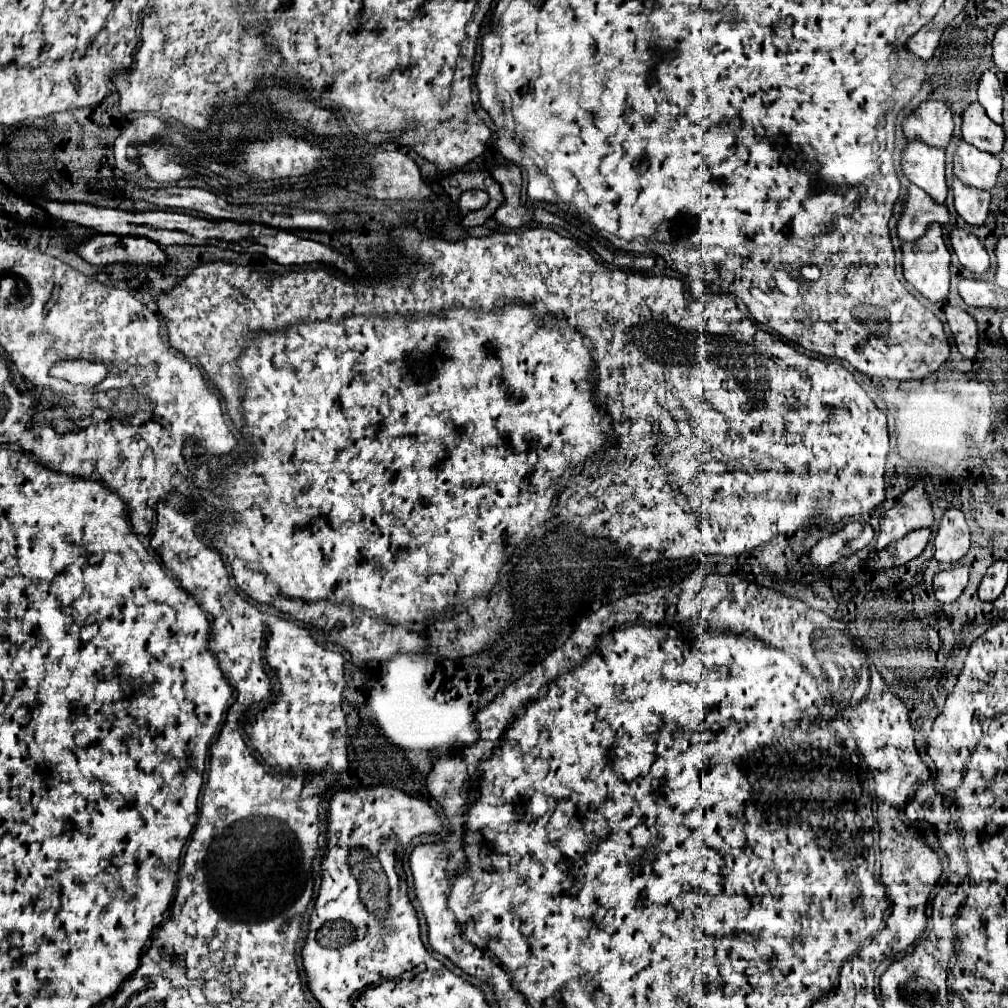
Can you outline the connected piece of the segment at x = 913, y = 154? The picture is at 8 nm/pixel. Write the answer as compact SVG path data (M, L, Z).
M907 142L901 164L911 184L931 194L935 202L945 204L947 198L945 152L941 148L927 146L923 142Z

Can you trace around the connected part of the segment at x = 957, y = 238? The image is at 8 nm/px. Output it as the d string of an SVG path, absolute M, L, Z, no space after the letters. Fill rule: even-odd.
M953 228L951 246L963 268L975 274L983 274L989 270L989 254L975 234L961 228Z

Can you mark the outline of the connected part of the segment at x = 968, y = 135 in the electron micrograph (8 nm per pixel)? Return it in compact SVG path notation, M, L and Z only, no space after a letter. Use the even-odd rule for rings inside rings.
M973 102L963 112L963 140L983 152L997 156L1003 150L1005 134L999 124L991 122L991 118L983 114L983 106Z

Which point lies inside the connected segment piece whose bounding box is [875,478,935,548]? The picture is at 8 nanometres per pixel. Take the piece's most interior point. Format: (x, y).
(912, 511)

